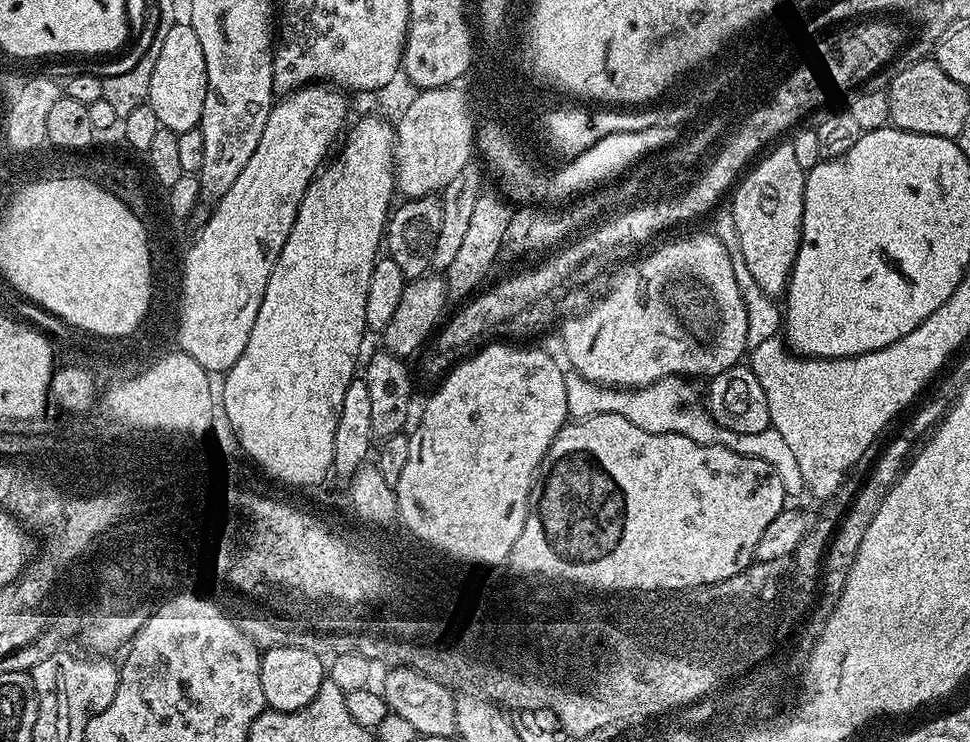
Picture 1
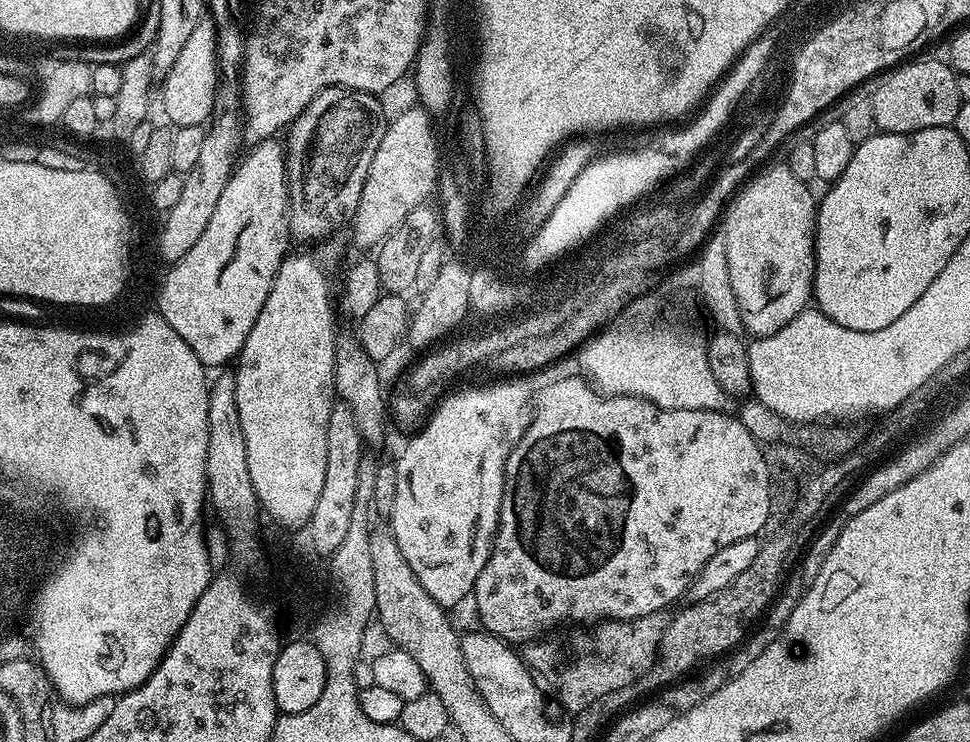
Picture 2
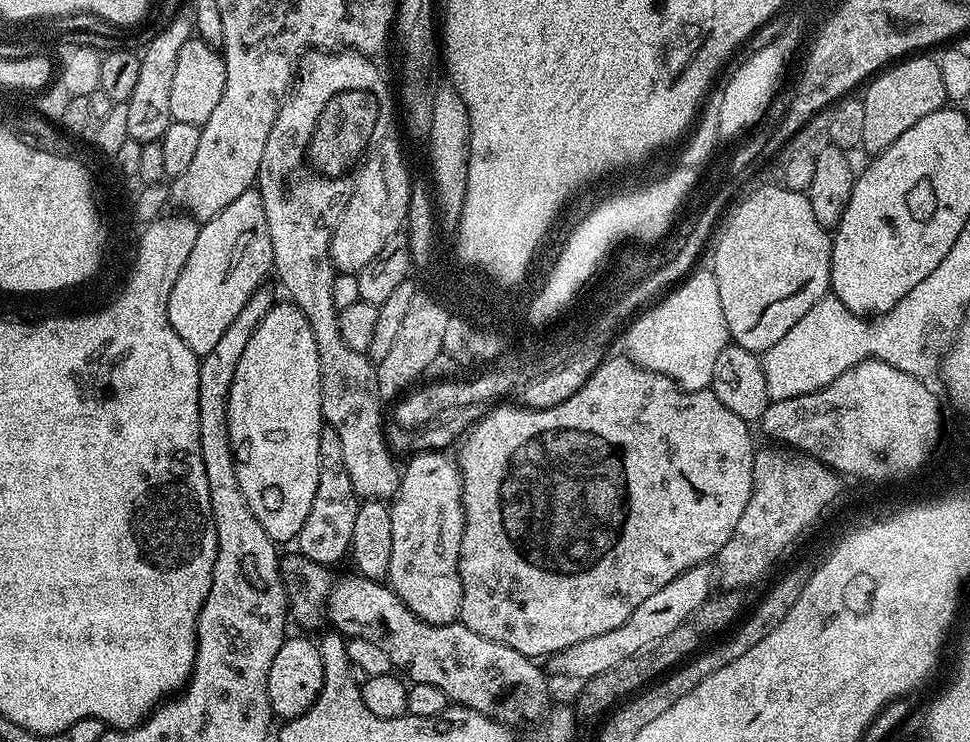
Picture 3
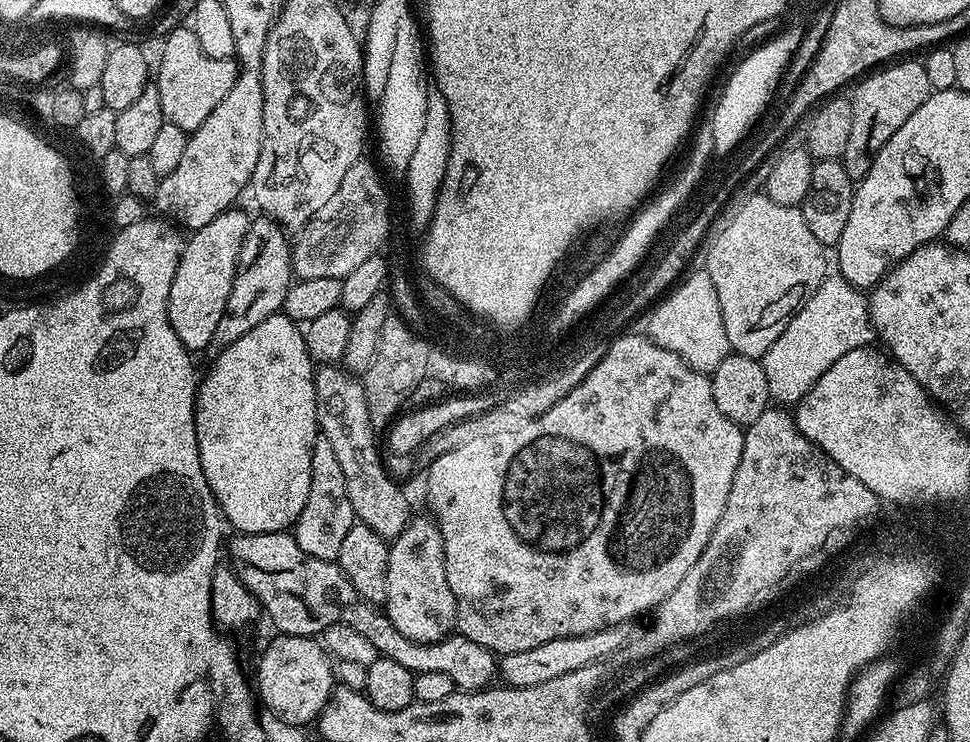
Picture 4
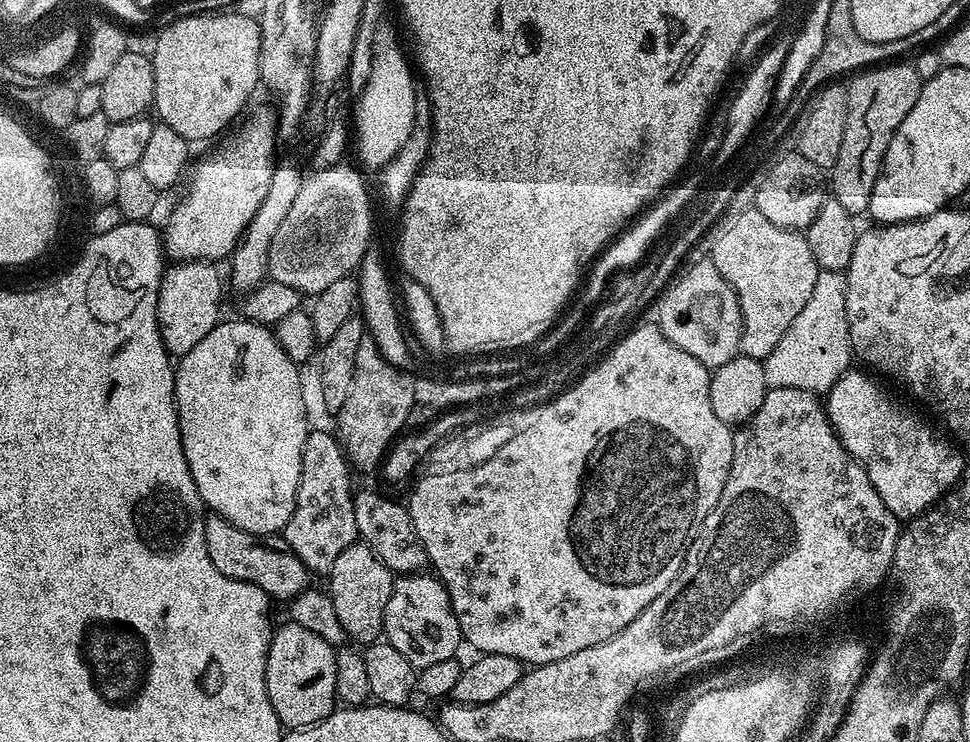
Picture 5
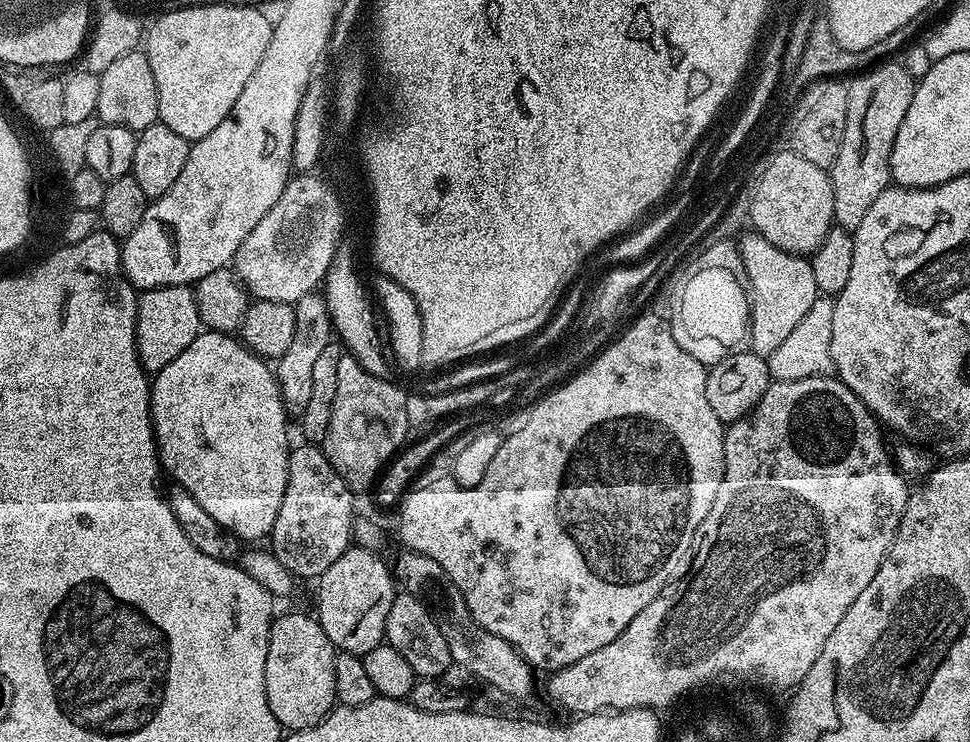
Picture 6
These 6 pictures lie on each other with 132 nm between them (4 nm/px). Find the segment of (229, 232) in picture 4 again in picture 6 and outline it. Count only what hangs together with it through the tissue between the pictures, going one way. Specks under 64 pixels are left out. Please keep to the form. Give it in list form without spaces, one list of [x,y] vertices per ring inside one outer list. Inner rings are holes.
[[[179,284],[139,293],[136,302],[136,349],[145,372],[155,374],[170,366],[170,362],[174,362],[174,358],[178,358],[178,354],[182,354],[182,350],[186,350],[201,331],[196,293],[191,287]]]

